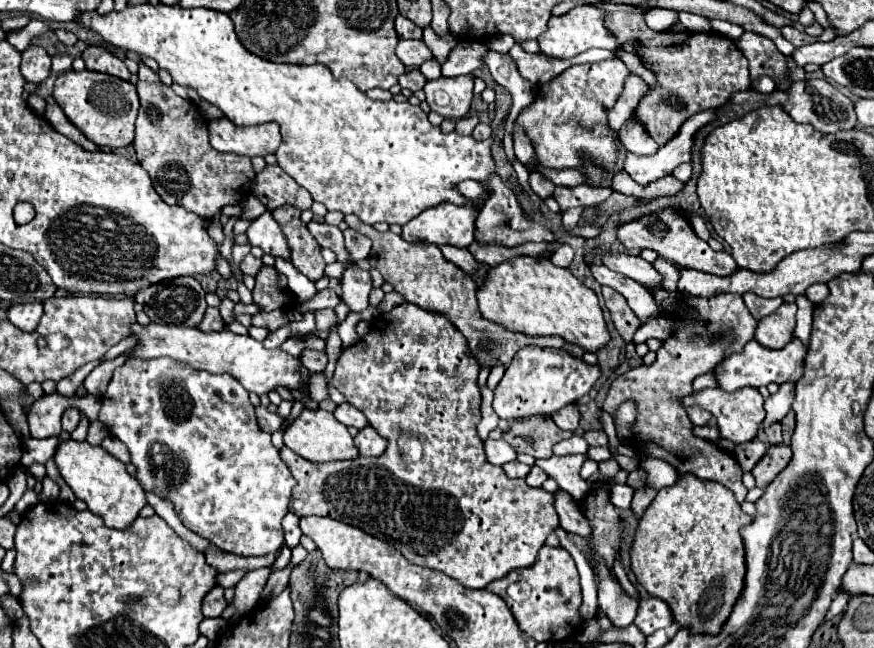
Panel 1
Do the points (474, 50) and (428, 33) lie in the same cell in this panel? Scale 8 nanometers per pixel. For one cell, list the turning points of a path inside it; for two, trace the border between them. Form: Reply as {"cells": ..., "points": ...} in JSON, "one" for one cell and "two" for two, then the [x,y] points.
{"cells":"two","points":[[442,64],[447,60],[447,57],[449,56],[451,49],[453,49],[453,47],[455,47],[455,45],[459,43],[460,39]]}

